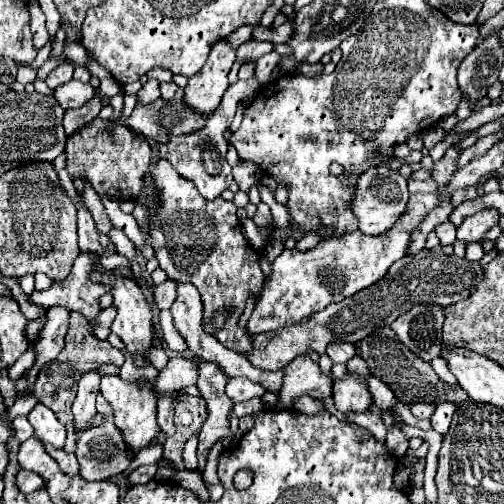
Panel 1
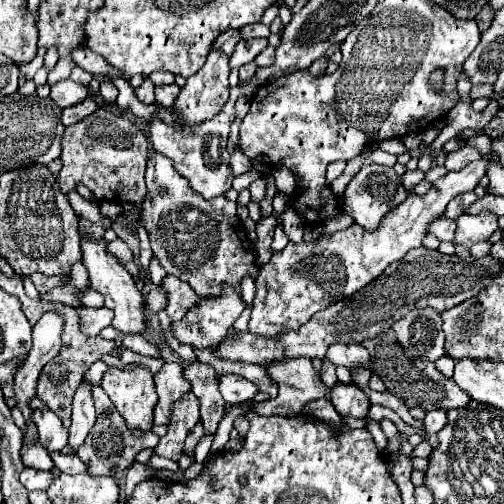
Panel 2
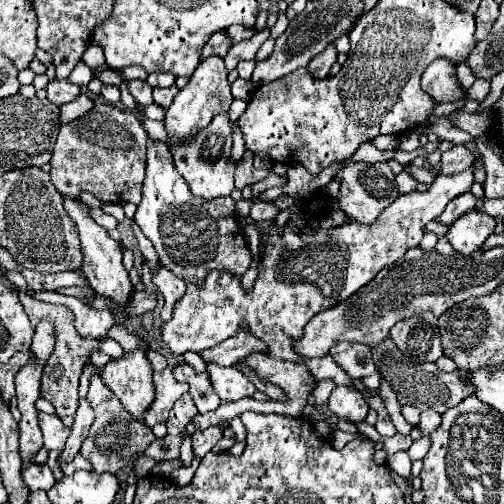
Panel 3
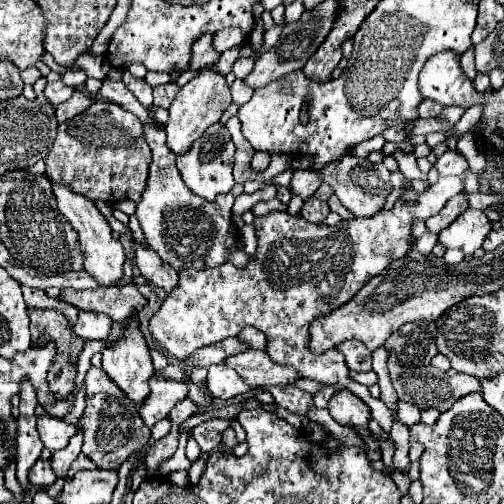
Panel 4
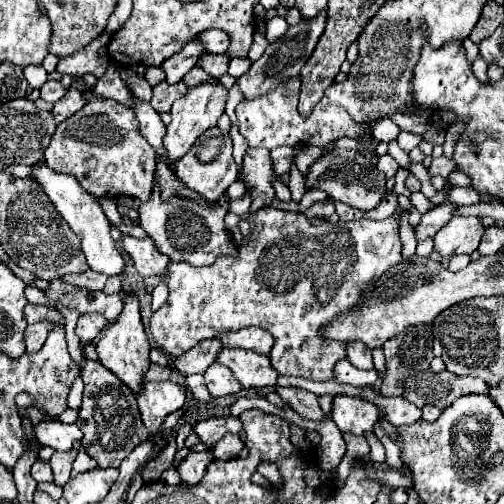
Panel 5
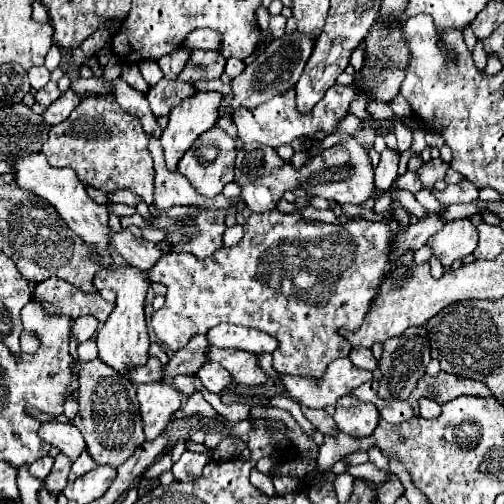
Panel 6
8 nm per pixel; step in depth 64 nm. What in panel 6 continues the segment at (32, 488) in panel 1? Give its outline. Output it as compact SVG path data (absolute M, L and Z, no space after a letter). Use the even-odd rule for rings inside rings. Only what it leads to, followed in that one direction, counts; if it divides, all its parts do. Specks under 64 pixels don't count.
M44 456L44 458L36 460L34 464L30 464L30 474L38 480L44 480L48 476L48 472L52 470L52 460L54 458L50 458L50 456Z

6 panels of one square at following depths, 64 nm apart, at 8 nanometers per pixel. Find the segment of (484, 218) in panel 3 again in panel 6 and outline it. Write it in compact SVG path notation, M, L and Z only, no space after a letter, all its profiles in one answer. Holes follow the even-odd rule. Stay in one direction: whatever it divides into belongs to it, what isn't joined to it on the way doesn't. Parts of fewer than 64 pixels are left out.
M468 218L446 222L444 228L428 240L428 246L444 266L450 266L454 260L466 258L476 250L478 228Z

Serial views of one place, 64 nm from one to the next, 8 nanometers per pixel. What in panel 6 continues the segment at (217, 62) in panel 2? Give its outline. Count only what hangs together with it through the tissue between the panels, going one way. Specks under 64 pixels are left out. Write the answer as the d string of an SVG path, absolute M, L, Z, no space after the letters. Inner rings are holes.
M194 92L194 96L172 108L170 122L160 138L168 170L176 170L178 158L200 134L216 124L220 100L220 92Z

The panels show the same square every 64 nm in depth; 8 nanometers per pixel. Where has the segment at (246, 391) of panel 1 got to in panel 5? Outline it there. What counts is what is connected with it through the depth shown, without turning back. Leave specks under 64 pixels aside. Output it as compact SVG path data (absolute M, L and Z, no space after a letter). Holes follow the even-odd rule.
M214 362L206 370L204 376L206 376L206 386L212 396L228 396L228 394L236 394L242 390L242 384L234 378L234 374L218 362Z

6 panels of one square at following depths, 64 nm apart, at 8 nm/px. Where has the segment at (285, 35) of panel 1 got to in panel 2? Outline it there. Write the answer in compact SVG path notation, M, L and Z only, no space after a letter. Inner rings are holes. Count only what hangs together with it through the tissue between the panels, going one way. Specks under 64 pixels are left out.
M261 22L248 24L248 26L244 26L244 28L242 28L242 38L246 40L251 38L268 38L270 33L270 27Z

